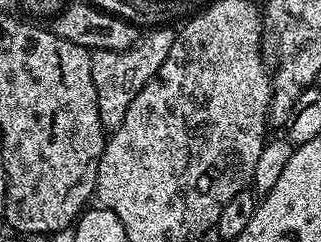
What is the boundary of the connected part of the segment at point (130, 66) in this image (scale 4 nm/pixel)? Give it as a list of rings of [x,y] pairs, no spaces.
[[[164,25],[151,30],[140,37],[129,49],[120,51],[92,51],[91,68],[93,69],[93,89],[97,89],[97,109],[101,125],[108,132],[116,131],[125,121],[125,109],[133,105],[133,97],[145,89],[145,85],[161,69],[169,49],[173,49],[176,28]]]

